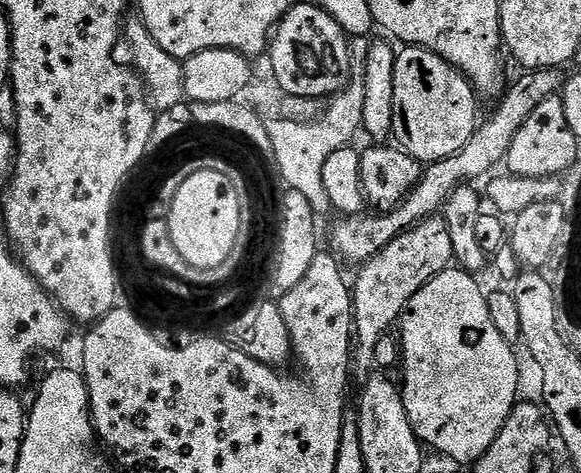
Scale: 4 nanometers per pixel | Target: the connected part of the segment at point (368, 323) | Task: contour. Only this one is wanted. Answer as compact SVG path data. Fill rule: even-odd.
M435 216L417 222L411 230L398 234L376 256L361 263L358 279L352 282L352 301L354 313L352 326L356 331L356 345L352 350L352 362L362 376L375 369L373 349L379 339L391 333L390 325L401 319L407 304L424 288L428 280L440 272L451 269L454 262L452 236L448 236L445 217Z

